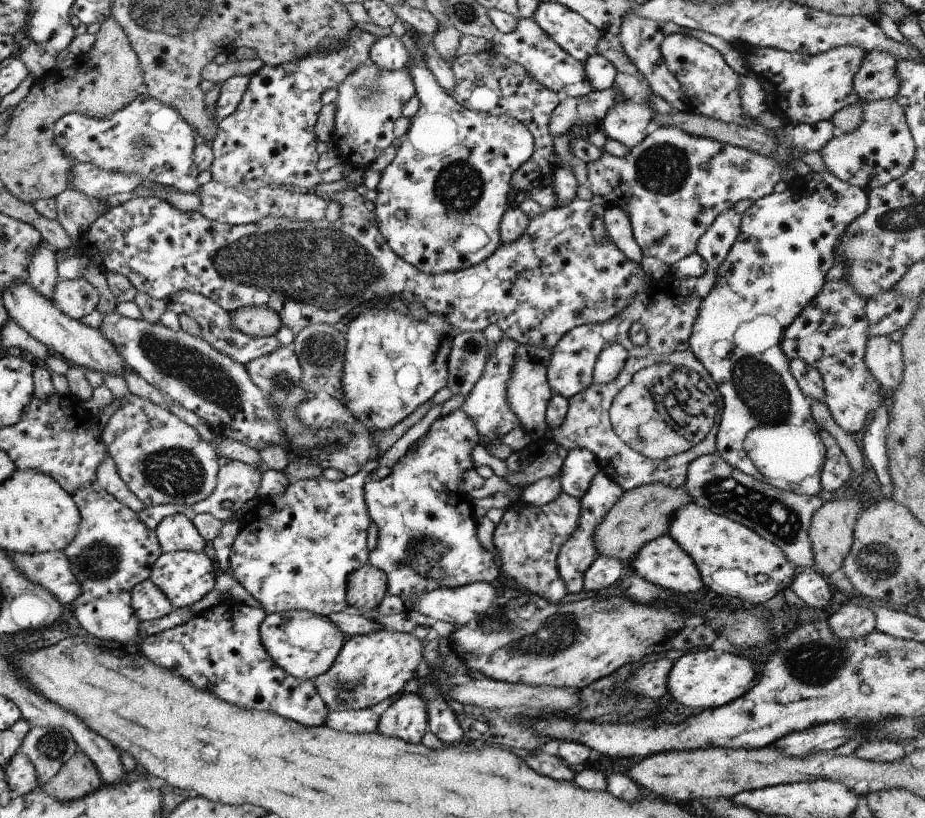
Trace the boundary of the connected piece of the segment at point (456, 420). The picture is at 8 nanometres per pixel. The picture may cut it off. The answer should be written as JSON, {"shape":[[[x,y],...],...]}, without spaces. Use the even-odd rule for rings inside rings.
{"shape":[[[461,408],[447,415],[438,417],[430,426],[428,432],[415,442],[415,446],[410,447],[407,452],[399,458],[399,460],[391,468],[390,474],[381,480],[374,480],[364,485],[364,498],[366,506],[368,507],[371,520],[378,526],[378,540],[376,548],[369,552],[368,564],[380,569],[387,576],[387,592],[391,595],[400,597],[405,604],[406,609],[412,609],[413,602],[418,595],[433,591],[434,589],[448,588],[453,589],[470,583],[477,583],[484,581],[485,583],[498,584],[502,577],[502,572],[495,561],[495,553],[489,551],[478,540],[477,537],[477,521],[475,518],[475,510],[472,499],[466,494],[463,494],[458,489],[463,484],[463,475],[467,470],[474,469],[476,466],[472,460],[473,448],[480,442],[476,423],[465,410]]]}

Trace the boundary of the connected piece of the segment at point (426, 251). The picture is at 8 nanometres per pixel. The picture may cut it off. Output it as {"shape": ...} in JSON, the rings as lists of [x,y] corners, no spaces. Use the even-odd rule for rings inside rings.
{"shape":[[[416,43],[416,52],[414,64],[410,69],[411,78],[415,86],[415,94],[420,100],[420,109],[411,120],[410,128],[406,131],[404,141],[397,148],[395,158],[388,164],[388,166],[381,172],[381,179],[377,185],[374,220],[377,227],[380,229],[381,235],[386,239],[388,246],[404,261],[415,266],[416,269],[426,274],[439,275],[443,273],[453,273],[456,271],[463,271],[470,267],[475,267],[477,264],[484,262],[486,259],[494,254],[494,251],[501,245],[500,225],[502,217],[510,206],[518,206],[516,203],[511,203],[508,199],[508,194],[514,188],[510,184],[510,179],[513,177],[522,164],[530,160],[535,151],[535,140],[532,136],[530,128],[522,124],[519,120],[508,115],[491,115],[485,112],[471,111],[459,102],[452,98],[436,80],[432,71],[425,65],[423,53],[419,50]]]}

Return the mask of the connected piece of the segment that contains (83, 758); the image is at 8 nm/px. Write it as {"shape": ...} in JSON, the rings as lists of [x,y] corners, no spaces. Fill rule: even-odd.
{"shape":[[[80,748],[62,768],[40,788],[59,801],[71,801],[94,792],[100,785],[100,773],[92,760]]]}

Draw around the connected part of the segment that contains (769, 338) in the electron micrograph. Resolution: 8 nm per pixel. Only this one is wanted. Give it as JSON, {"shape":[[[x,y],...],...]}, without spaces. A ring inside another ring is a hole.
{"shape":[[[826,169],[809,172],[790,184],[784,192],[773,192],[755,200],[742,214],[737,239],[720,263],[713,289],[702,299],[691,328],[689,350],[708,370],[724,401],[716,439],[719,455],[730,466],[761,480],[760,472],[748,456],[740,460],[744,454],[742,442],[746,434],[758,426],[784,426],[786,440],[782,444],[794,442],[802,444],[804,448],[796,450],[796,454],[792,454],[794,450],[784,448],[788,458],[782,456],[782,466],[790,468],[782,468],[780,488],[799,495],[816,495],[823,489],[821,472],[825,463],[825,446],[820,428],[812,417],[810,401],[806,400],[796,379],[790,374],[789,358],[779,343],[782,342],[785,328],[822,290],[826,273],[836,264],[835,246],[840,242],[839,238],[855,218],[866,212],[868,201],[865,190],[836,178]]]}

